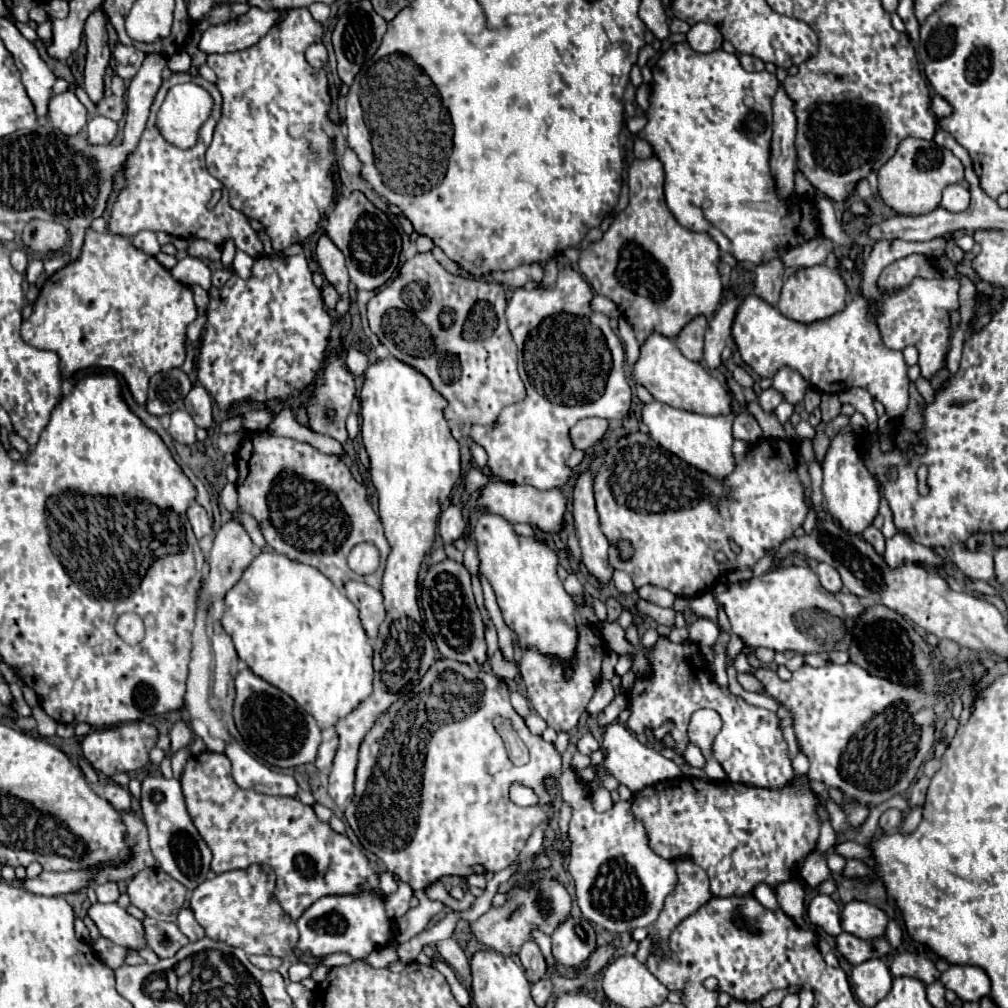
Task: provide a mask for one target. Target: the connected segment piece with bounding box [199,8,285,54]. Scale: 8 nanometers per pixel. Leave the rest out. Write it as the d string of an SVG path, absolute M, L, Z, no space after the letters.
M249 8L247 14L231 18L223 26L211 26L203 32L199 48L205 54L225 54L235 50L245 50L263 38L271 24L277 24L277 18L283 18L285 12L273 10L263 12L259 8Z

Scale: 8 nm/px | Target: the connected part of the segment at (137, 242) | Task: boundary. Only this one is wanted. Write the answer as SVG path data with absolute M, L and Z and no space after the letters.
M147 230L145 232L139 232L137 236L133 236L131 238L131 244L135 248L141 248L141 252L145 252L149 256L155 256L161 250L161 246L157 242L157 236L153 232L147 232Z

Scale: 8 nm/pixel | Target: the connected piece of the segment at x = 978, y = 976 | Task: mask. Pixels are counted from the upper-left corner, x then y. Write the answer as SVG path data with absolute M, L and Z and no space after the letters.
M951 966L941 974L941 984L953 990L963 1002L979 1002L991 992L989 976L977 966Z

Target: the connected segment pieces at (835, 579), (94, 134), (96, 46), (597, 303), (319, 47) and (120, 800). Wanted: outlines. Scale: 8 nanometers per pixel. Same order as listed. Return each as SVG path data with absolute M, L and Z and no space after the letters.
M819 564L819 566L817 566L817 576L819 576L821 584L823 584L829 592L839 592L841 586L843 586L839 572L837 572L833 566L829 566L829 564Z
M99 114L95 118L91 118L87 124L87 136L89 136L91 144L109 144L115 138L117 130L119 130L119 126L115 120L109 120Z
M97 8L85 20L87 60L85 60L83 84L85 84L85 92L89 94L93 102L99 102L103 98L103 78L105 78L105 68L111 58L107 40L109 40L107 18L105 18L103 8Z
M595 296L595 298L591 300L591 308L593 308L593 312L601 312L601 314L613 318L613 320L617 320L617 318L621 316L619 308L617 308L609 298L605 298L605 296Z
M321 42L311 44L307 48L307 52L305 52L305 58L313 68L323 68L327 64L327 50L325 50L325 46Z
M107 782L105 790L103 790L105 800L109 800L119 812L127 812L131 808L131 794L127 788L115 784L115 782Z

